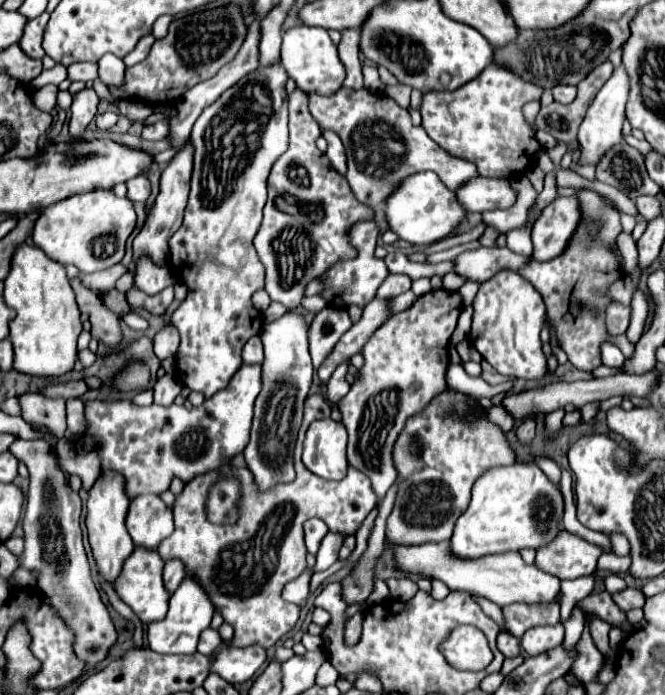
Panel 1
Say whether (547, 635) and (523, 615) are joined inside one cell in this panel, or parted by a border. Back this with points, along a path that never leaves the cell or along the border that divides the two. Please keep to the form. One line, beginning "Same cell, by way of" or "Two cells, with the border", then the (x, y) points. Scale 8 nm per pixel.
Two cells, with the border (520, 639), (528, 630), (531, 630), (532, 628), (538, 626), (556, 625), (560, 623)

